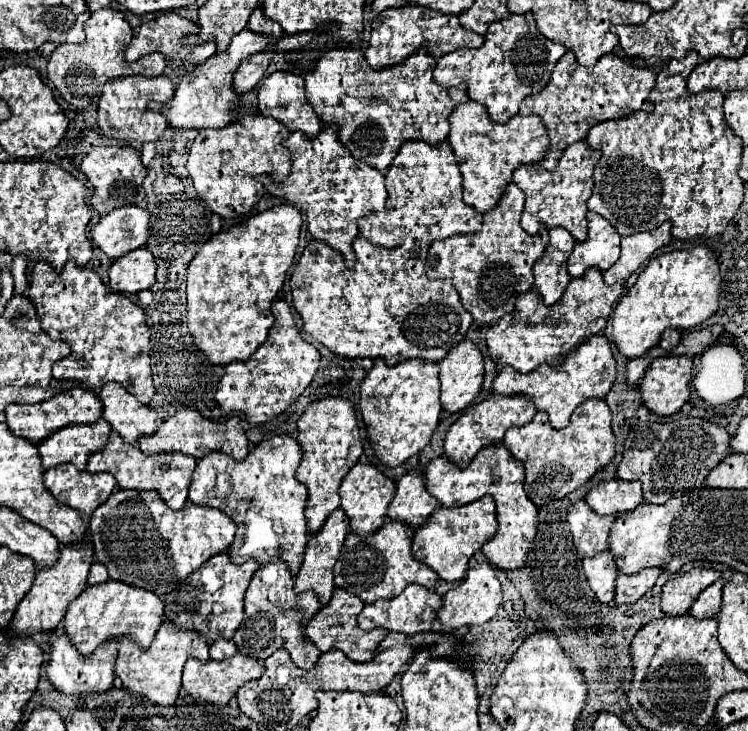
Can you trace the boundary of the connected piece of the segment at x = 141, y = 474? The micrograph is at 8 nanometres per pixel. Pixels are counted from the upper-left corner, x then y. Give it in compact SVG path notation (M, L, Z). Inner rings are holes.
M115 430L109 434L109 442L105 444L103 450L93 452L87 462L89 472L111 472L117 478L119 488L145 488L145 490L157 490L161 498L167 502L169 508L179 510L187 502L189 494L189 484L191 484L191 474L195 470L195 458L177 454L177 452L163 452L163 454L153 454L147 456L139 450L137 444L125 444Z

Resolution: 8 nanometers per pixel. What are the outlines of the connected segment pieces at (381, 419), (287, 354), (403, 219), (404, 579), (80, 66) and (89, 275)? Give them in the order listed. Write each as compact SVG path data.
M375 358L373 368L361 382L361 416L377 458L387 466L399 466L421 452L435 432L441 414L439 364L411 358L389 368L383 358Z
M275 300L271 312L275 316L275 324L269 330L267 340L249 356L249 360L225 366L225 374L221 376L215 392L215 398L225 414L233 410L243 412L251 424L263 424L285 412L311 384L321 362L317 348L301 338L291 306L285 300Z
M423 140L403 142L399 154L385 170L387 178L387 202L381 212L371 212L359 218L359 234L377 246L395 248L403 244L405 238L411 240L443 240L455 234L479 232L481 214L469 208L461 200L461 172L459 162L449 146L449 142L439 142L435 146Z
M387 522L377 532L369 536L347 534L339 562L335 564L335 586L355 594L365 604L371 604L379 598L393 598L397 596L407 584L421 584L425 588L433 588L437 574L423 562L415 560L411 554L411 538L413 528L403 526L403 522Z
M101 8L89 16L85 22L87 40L83 44L59 44L47 64L47 76L61 94L61 98L77 108L87 108L89 104L95 104L101 96L101 86L109 78L121 78L131 74L141 76L159 76L165 68L165 56L159 52L147 54L135 62L127 62L123 56L123 46L133 38L133 30L127 24L123 12L117 12L113 8Z
M39 260L33 268L31 274L31 284L29 284L29 294L27 294L35 308L37 316L41 320L41 328L57 340L63 340L71 346L71 354L67 358L61 358L53 364L53 378L55 380L71 380L85 384L87 388L95 390L101 388L105 382L119 382L127 392L131 392L139 402L149 404L155 388L151 380L151 364L149 364L149 326L145 320L145 312L131 302L129 298L109 292L99 278L97 272L89 268L79 268L73 262L67 262L61 272L57 272L49 262Z

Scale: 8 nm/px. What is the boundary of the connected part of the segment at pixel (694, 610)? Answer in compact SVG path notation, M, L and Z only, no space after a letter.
M717 580L699 594L695 604L691 606L691 614L695 618L715 618L719 614L723 584L725 584L725 580Z

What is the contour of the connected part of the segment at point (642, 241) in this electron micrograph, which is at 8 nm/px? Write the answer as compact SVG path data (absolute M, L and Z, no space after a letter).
M663 222L659 228L651 232L637 232L621 238L621 256L619 260L603 272L605 284L615 284L619 280L627 280L643 262L651 258L655 250L669 244L671 240L671 222Z

